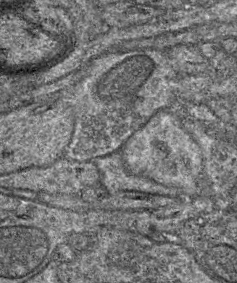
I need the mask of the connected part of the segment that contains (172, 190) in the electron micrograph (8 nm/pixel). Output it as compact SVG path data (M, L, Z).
M115 151L91 160L100 173L100 183L112 195L119 191L138 191L149 194L182 196L179 188L160 184L150 178L130 173L123 162L122 154Z

